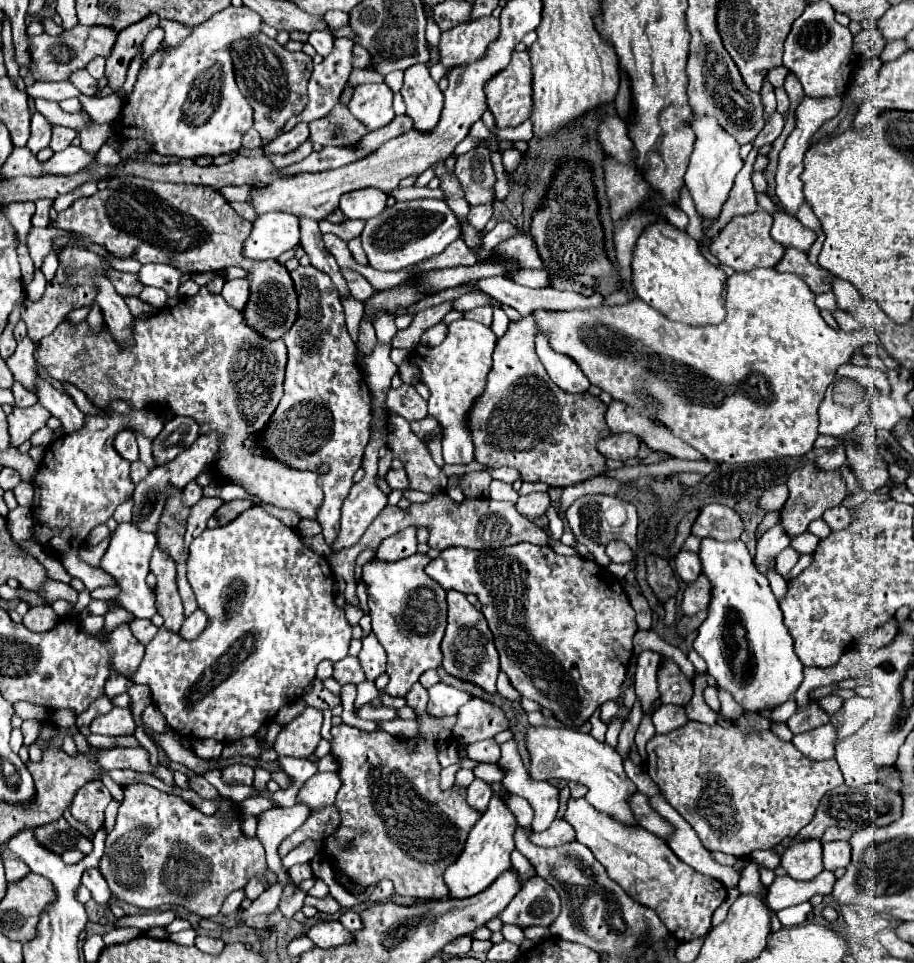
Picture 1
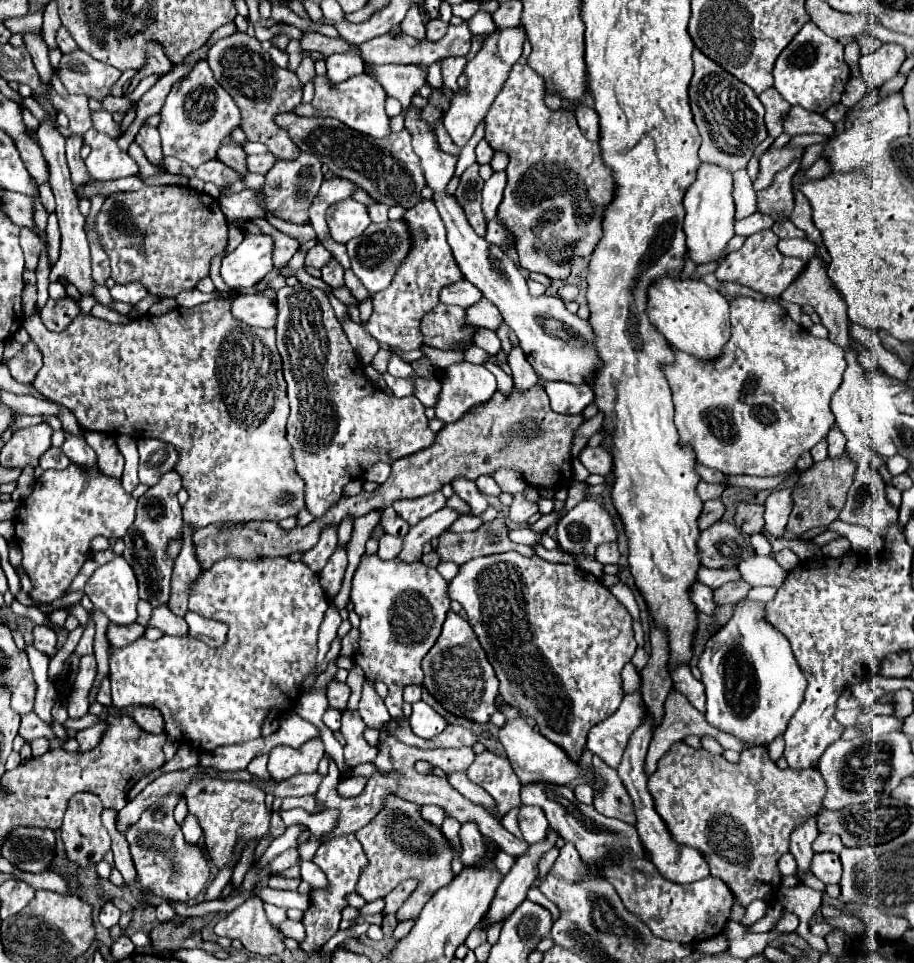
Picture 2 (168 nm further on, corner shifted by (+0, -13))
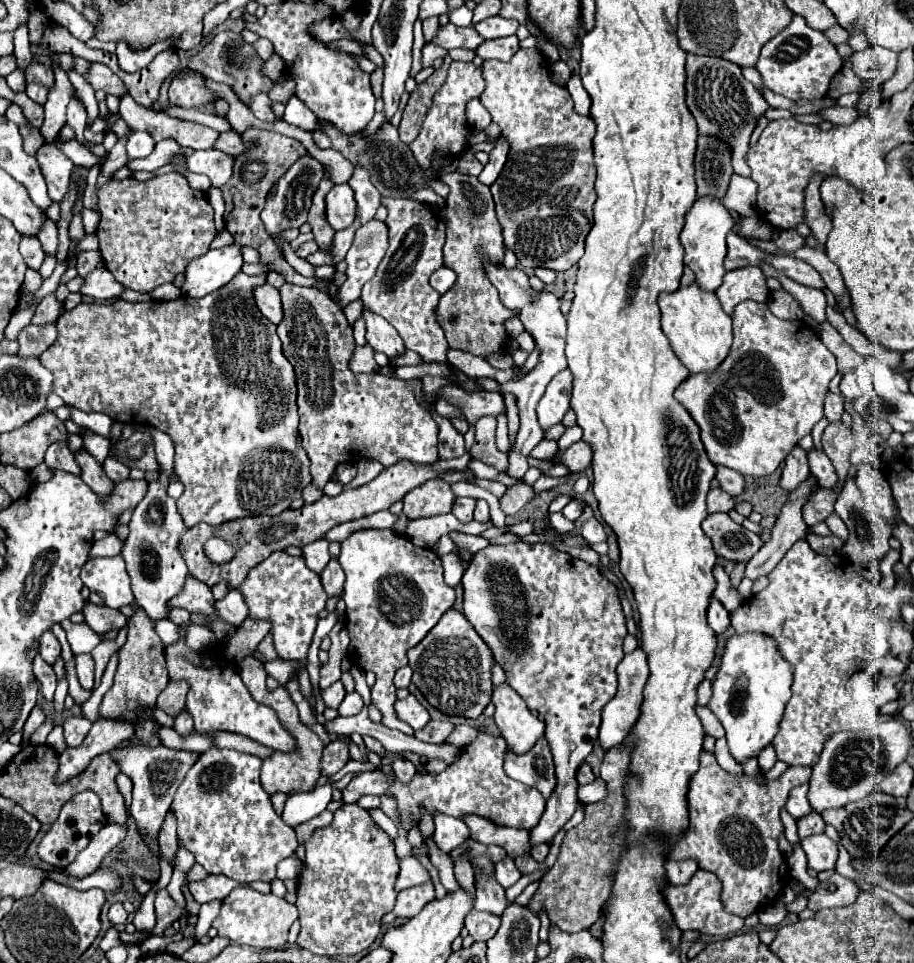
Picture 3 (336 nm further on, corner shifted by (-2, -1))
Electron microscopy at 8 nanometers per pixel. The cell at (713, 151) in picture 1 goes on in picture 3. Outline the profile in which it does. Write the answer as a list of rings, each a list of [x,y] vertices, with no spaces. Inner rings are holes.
[[[699,197],[685,215],[685,227],[681,231],[681,245],[685,249],[685,265],[695,271],[695,283],[707,291],[715,291],[725,275],[723,259],[727,255],[727,235],[733,229],[733,217],[717,197]]]

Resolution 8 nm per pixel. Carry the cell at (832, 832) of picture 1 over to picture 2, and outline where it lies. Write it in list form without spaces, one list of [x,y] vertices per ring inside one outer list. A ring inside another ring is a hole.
[[[819,833],[817,839],[813,841],[813,851],[815,853],[823,853],[823,851],[839,853],[841,849],[843,849],[841,839],[837,839],[837,835],[831,835],[831,833]]]

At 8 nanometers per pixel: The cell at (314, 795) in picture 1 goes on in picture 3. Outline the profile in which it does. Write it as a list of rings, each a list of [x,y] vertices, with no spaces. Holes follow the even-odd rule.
[[[479,733],[479,737],[461,749],[461,759],[453,765],[449,765],[439,775],[415,775],[409,785],[403,785],[395,779],[391,785],[389,779],[381,771],[361,771],[355,773],[351,783],[343,791],[345,803],[355,803],[363,795],[383,795],[393,793],[399,803],[399,813],[403,827],[409,829],[411,819],[419,821],[419,805],[425,805],[429,813],[441,811],[453,817],[461,817],[465,813],[475,813],[481,817],[487,817],[499,825],[505,827],[519,827],[519,829],[533,829],[543,811],[545,811],[545,799],[539,795],[539,791],[507,777],[503,771],[503,759],[507,755],[507,745],[501,737],[493,737],[487,733]]]

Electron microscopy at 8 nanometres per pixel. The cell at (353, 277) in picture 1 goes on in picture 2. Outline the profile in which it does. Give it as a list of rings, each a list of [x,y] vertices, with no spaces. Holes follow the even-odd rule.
[[[331,257],[329,263],[321,267],[321,279],[329,287],[343,287],[343,267],[337,263],[335,257]]]

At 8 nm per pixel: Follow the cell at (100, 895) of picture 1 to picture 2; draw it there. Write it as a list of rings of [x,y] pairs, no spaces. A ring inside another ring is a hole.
[[[105,903],[105,907],[101,909],[101,913],[99,913],[99,921],[101,921],[101,925],[103,927],[113,927],[113,925],[117,925],[119,923],[119,917],[121,917],[121,911],[113,905],[113,903]]]

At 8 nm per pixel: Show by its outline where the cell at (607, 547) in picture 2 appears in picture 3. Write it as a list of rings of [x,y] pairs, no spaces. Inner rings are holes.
[[[593,517],[583,525],[583,537],[593,545],[593,543],[605,543],[607,541],[607,533],[603,529],[603,525]]]

